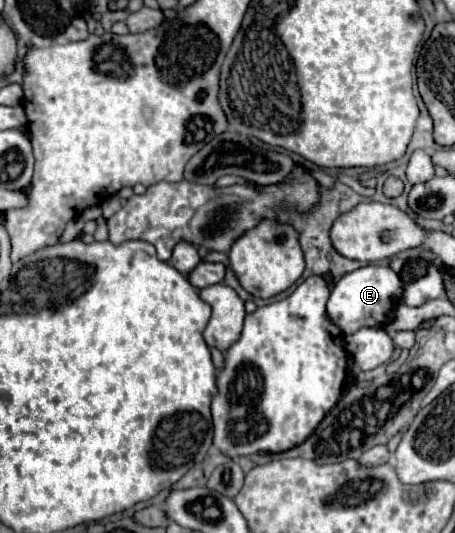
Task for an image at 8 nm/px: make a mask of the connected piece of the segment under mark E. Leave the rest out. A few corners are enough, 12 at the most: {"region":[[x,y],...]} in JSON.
{"region":[[387,265],[347,273],[327,313],[345,335],[391,323],[405,281]]}

